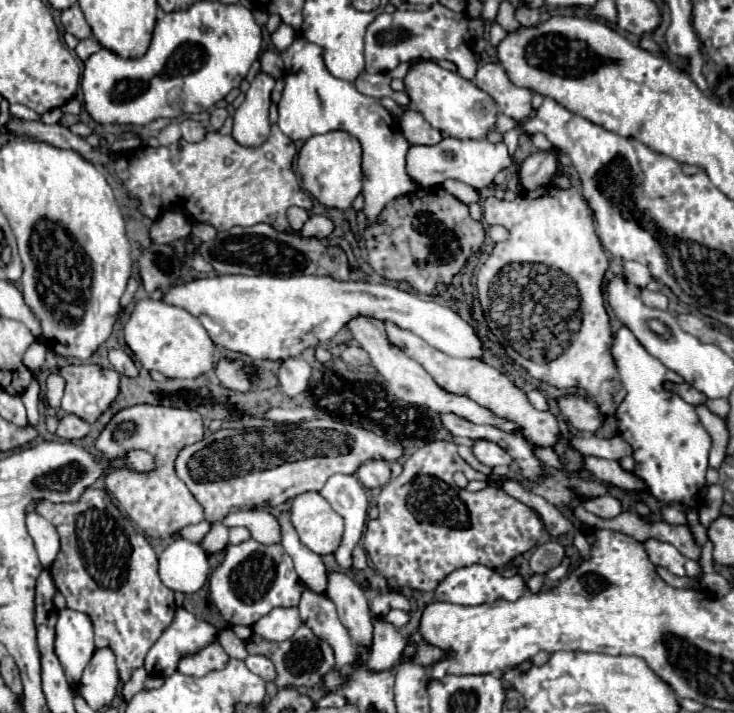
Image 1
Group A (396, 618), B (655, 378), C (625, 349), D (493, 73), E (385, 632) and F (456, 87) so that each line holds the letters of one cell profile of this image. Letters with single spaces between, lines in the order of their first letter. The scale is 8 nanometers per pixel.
A
B C
D
E
F

